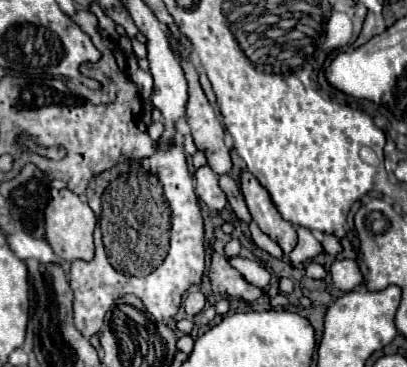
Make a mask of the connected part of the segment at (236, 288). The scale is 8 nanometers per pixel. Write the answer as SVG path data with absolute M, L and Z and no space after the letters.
M211 248L211 268L209 268L209 280L213 294L221 296L233 296L241 298L245 302L255 302L263 292L249 284L231 264L229 260Z

